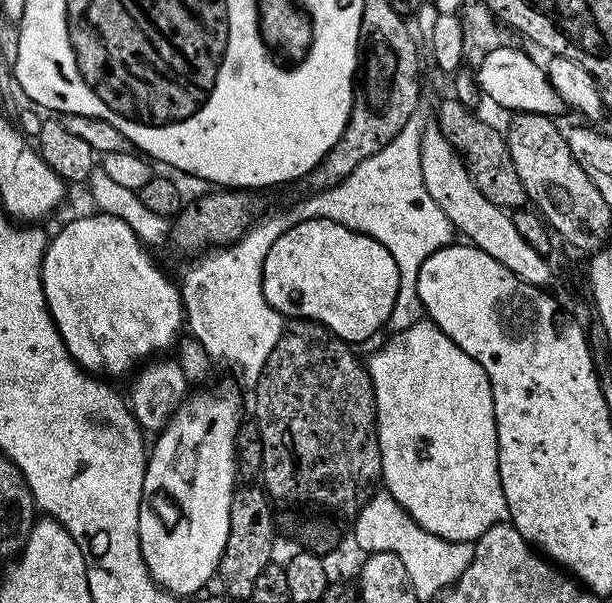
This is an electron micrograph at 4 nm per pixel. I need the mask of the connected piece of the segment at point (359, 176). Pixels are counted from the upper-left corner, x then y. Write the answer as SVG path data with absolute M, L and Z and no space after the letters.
M416 112L411 117L409 124L377 152L377 156L369 156L369 160L361 160L345 180L341 180L336 186L328 186L318 192L311 192L304 202L299 202L291 211L275 210L258 219L255 225L239 239L238 242L222 248L212 249L204 253L200 262L195 262L187 270L184 282L181 282L181 293L183 295L183 308L185 311L185 326L190 337L201 340L205 344L205 352L216 363L224 362L235 374L240 374L247 384L254 384L259 379L259 374L265 368L265 360L277 348L277 340L281 340L285 329L284 315L278 314L265 300L263 291L263 265L265 256L269 256L269 248L284 232L299 222L308 222L311 218L328 218L337 224L341 224L350 230L356 230L359 234L367 234L373 240L377 240L393 256L399 273L399 291L397 300L393 304L393 312L389 319L392 331L398 332L409 328L414 322L424 317L425 311L419 293L417 292L417 276L421 272L421 264L427 255L437 252L441 248L452 245L457 231L452 226L445 212L429 196L425 188L425 180L421 174L421 140L425 129L422 113Z

